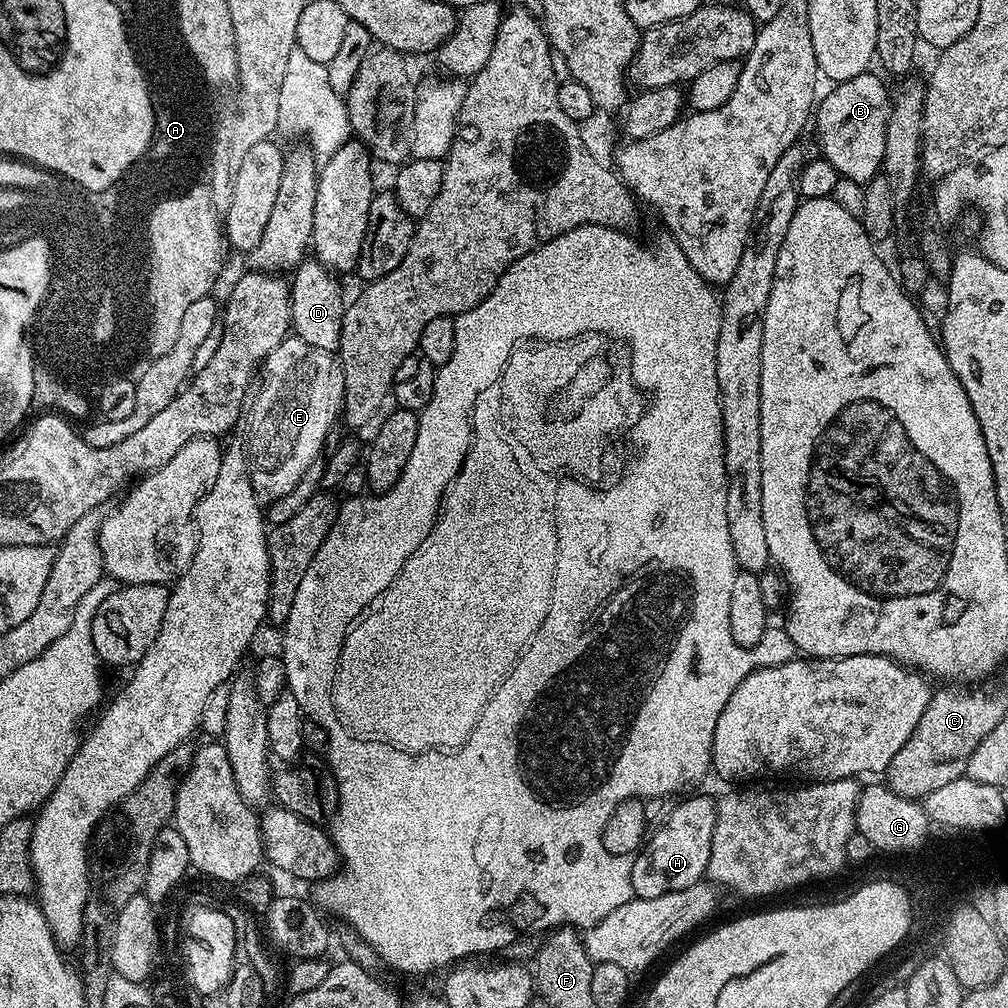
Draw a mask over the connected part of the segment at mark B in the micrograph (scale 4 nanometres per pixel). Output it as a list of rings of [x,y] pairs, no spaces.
[[[871,71],[858,74],[848,81],[837,83],[828,97],[819,101],[814,112],[814,128],[820,139],[819,155],[834,166],[841,176],[854,182],[866,185],[883,169],[884,151],[886,150],[886,126],[888,125],[888,109],[890,107],[890,88],[887,88]]]

